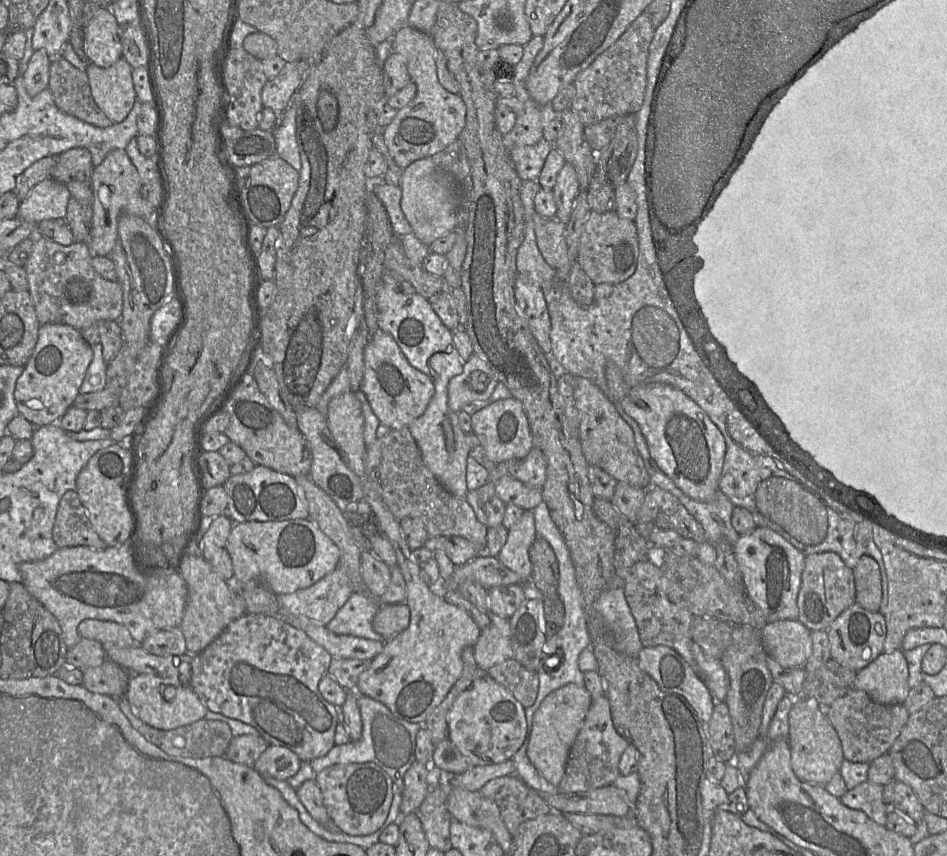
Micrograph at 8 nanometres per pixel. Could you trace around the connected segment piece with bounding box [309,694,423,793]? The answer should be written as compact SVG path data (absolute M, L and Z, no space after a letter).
M358 694L358 706L363 724L361 738L358 741L334 745L325 756L311 760L309 764L312 770L317 774L335 764L372 762L389 775L393 788L402 793L404 775L416 761L416 735L423 724L410 723L396 717L387 706L369 696Z

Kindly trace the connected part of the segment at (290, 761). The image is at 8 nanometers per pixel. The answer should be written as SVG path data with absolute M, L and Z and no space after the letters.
M268 745L255 761L253 768L262 777L287 780L298 772L300 765L300 758L290 749Z

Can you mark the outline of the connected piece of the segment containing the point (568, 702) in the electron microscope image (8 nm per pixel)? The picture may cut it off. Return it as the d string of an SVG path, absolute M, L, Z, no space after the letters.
M569 683L549 693L533 715L527 756L538 773L556 787L564 776L570 748L584 723L591 703L591 695L584 685Z

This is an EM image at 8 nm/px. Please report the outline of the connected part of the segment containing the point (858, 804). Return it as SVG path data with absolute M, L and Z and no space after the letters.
M869 781L847 790L840 798L840 802L852 809L864 812L872 821L879 825L886 824L886 812L892 808L891 804L883 802L883 786Z

